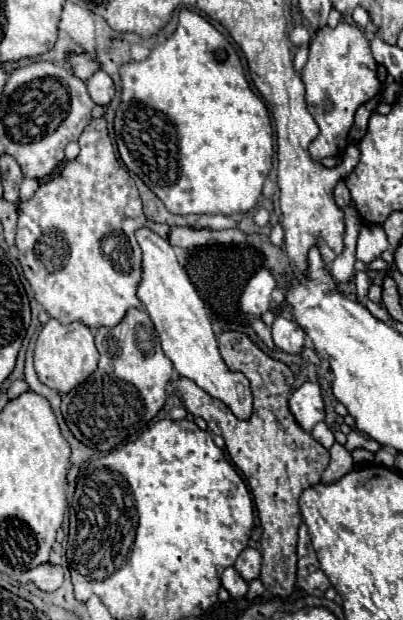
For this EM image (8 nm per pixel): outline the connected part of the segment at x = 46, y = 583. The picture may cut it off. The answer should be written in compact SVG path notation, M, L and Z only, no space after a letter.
M42 564L40 568L32 568L32 570L26 570L18 576L18 582L26 584L26 582L32 582L36 584L42 592L54 592L62 586L62 570L58 566L52 566L52 564Z

